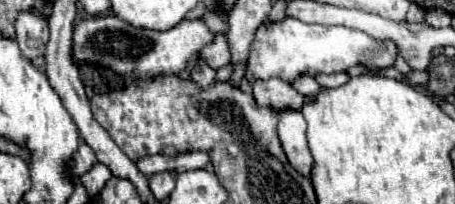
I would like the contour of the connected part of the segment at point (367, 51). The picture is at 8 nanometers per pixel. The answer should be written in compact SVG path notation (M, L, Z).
M287 17L283 21L261 25L257 29L247 61L247 79L249 83L253 83L255 79L269 79L269 77L293 81L299 75L347 71L349 67L359 63L371 67L391 67L395 59L397 59L397 45L393 45L393 41L375 41L367 33L357 29L345 29L343 25L335 27L309 25L293 17Z

